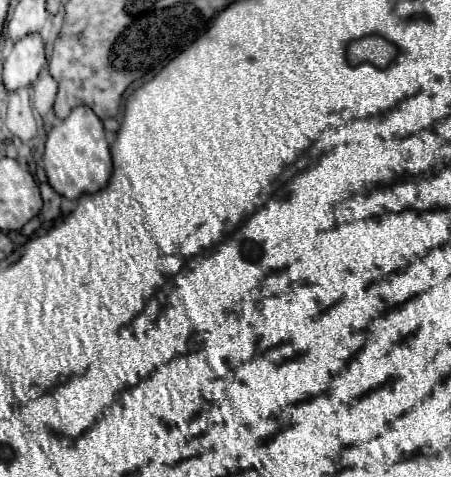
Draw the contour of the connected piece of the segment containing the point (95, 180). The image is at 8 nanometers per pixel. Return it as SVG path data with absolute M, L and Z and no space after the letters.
M85 105L75 107L69 117L65 117L51 129L45 143L43 165L49 185L67 199L77 199L83 193L95 193L105 187L111 177L113 165L101 119Z

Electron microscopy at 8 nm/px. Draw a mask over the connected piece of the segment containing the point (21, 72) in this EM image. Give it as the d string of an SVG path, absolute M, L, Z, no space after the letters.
M29 35L17 41L3 67L5 91L13 93L21 87L29 87L31 81L37 79L45 61L45 45L39 35Z

